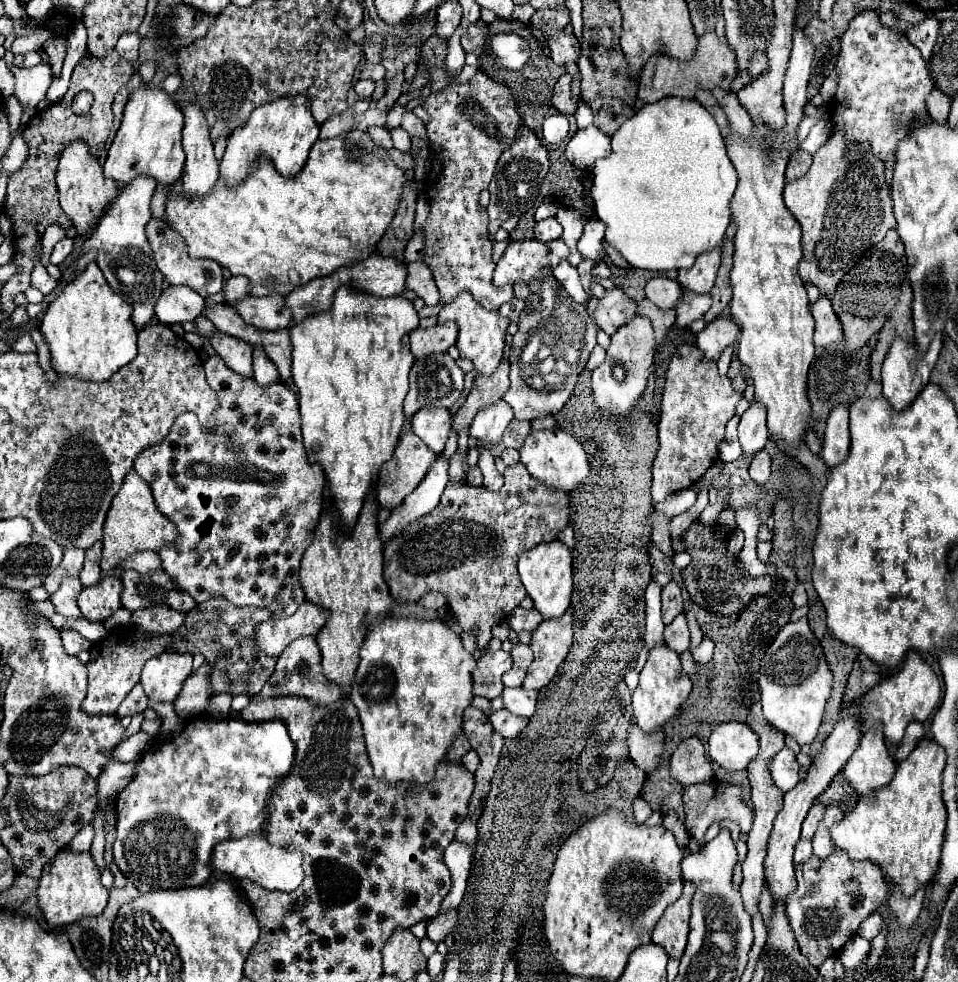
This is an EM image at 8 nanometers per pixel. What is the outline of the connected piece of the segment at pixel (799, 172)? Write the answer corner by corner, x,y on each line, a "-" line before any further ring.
801,149
795,151
789,159
789,165
787,165
787,181
803,177
809,171
809,167
811,167
811,155

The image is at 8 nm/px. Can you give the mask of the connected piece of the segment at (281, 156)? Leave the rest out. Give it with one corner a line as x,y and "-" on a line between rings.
305,95
279,97
273,103
257,107
251,113
249,121
243,127
235,129
233,135
227,139
227,151
219,163
221,177
233,189
249,175
251,165
255,165
257,159
261,157
269,159
283,177
293,177
307,163
309,149
317,139
319,139
319,125
315,123
309,111
309,99

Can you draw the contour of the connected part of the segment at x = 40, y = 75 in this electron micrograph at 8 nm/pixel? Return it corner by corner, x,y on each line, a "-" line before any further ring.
41,61
31,69
19,69
15,65
9,68
15,75
15,95
23,103
23,109
35,109
39,101
45,99
45,93
51,85
51,65
47,61

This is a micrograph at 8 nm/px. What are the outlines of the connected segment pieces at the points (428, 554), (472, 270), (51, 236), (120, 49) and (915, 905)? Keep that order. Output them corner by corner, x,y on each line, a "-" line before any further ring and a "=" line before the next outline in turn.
521,463
507,467
503,475
505,485
499,491
471,487
467,483
449,483
449,493
443,493
441,503
433,509
433,513
405,527
403,535
389,539
383,547
383,577
391,589
391,595
399,603
415,603
429,591
443,593
463,631
475,635
477,649
483,649
491,641
491,627
505,621
527,595
517,573
517,557
541,541
553,541
559,531
569,525
567,493
555,491
533,479
=
477,71
469,83
430,94
422,107
431,115
426,130
434,159
427,188
431,213
423,227
427,245
423,249
423,261
433,273
441,293
441,305
469,291
481,307
499,309
513,297
513,287
497,289
493,285
493,244
489,239
487,211
479,205
479,193
489,187
497,159
515,141
517,123
523,119
513,93
489,79
483,71
=
49,225
49,229
47,229
45,235
43,235
43,241
41,241
41,245
43,245
41,263
43,263
43,265
49,263
49,257
51,257
51,251
53,251
53,247
55,247
55,243
61,241
63,237
65,237
65,229
61,229
61,227
57,227
57,225
=
125,33
125,35
119,37
115,51
117,51
123,59
127,59
129,63
135,63
135,61
137,61
139,43
141,43
141,37
139,37
137,33
=
899,889
891,891
889,909
891,909
891,913
895,915
895,919
899,923
899,929
909,929
913,925
913,921
917,919
917,915
919,915
919,911
923,907
924,898
924,889
919,891
919,893
915,893
913,897
909,897
909,899
901,897

